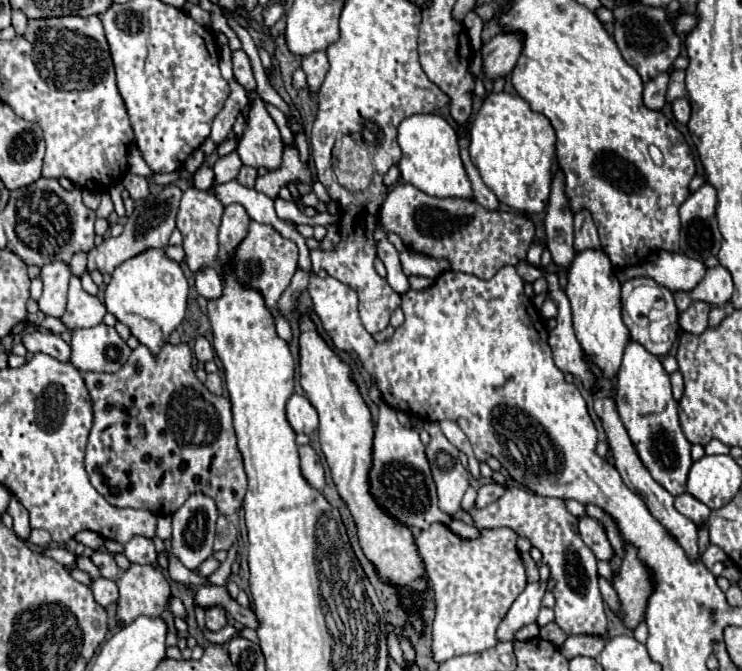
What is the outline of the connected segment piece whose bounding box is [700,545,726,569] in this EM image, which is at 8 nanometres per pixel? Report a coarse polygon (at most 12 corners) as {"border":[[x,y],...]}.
{"border":[[710,545],[702,553],[702,563],[712,569],[716,561],[726,561],[726,553]]}

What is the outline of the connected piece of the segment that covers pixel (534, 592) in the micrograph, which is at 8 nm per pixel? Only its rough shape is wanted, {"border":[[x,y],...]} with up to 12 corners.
{"border":[[530,583],[496,629],[496,641],[536,621],[546,583]]}

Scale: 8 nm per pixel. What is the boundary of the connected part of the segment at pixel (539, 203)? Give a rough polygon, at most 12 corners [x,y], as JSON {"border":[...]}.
{"border":[[490,93],[468,151],[500,203],[546,209],[556,133],[522,97]]}

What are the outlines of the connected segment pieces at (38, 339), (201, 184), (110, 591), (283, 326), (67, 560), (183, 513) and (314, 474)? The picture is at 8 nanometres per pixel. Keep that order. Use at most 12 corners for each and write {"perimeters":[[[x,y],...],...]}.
{"perimeters":[[[40,329],[22,333],[30,353],[70,359],[70,345],[60,335]],[[200,167],[194,173],[194,187],[210,189],[214,171]],[[104,577],[92,581],[94,601],[108,607],[118,599],[118,587]],[[274,309],[276,331],[284,341],[292,341],[290,323]],[[44,548],[43,553],[58,563],[72,567],[76,556],[67,550]],[[202,493],[172,515],[172,553],[188,569],[212,555],[216,503]],[[310,445],[300,447],[302,473],[322,491],[324,467]]]}

